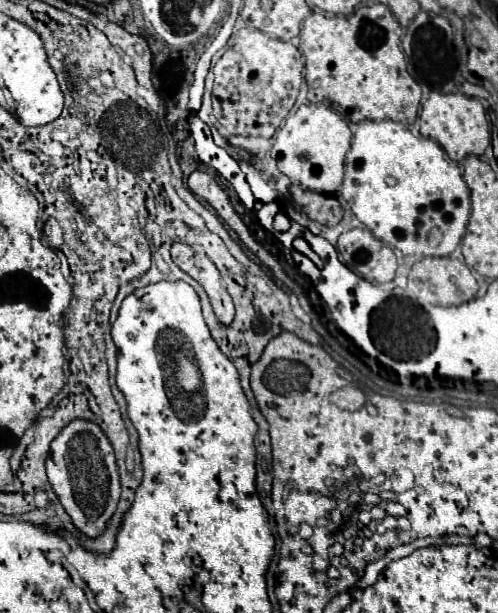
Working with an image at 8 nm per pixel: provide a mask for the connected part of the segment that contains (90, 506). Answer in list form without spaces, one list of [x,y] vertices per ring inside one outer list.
[[[72,419],[68,425],[64,425],[62,431],[50,443],[50,455],[46,459],[46,473],[48,473],[50,485],[54,487],[58,499],[62,501],[66,513],[72,517],[78,531],[82,531],[88,537],[100,535],[106,529],[108,519],[114,515],[118,499],[120,499],[120,477],[118,477],[116,457],[102,427],[88,419]]]

